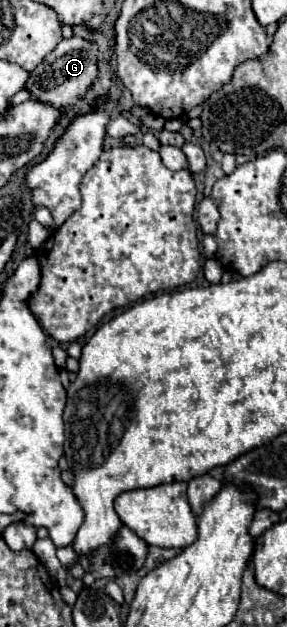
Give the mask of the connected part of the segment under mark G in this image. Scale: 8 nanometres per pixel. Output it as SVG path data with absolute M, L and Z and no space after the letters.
M71 37L63 39L31 73L25 83L25 89L31 93L31 99L39 103L49 103L55 109L75 103L79 97L85 95L87 87L97 77L97 45L87 43L85 39Z

